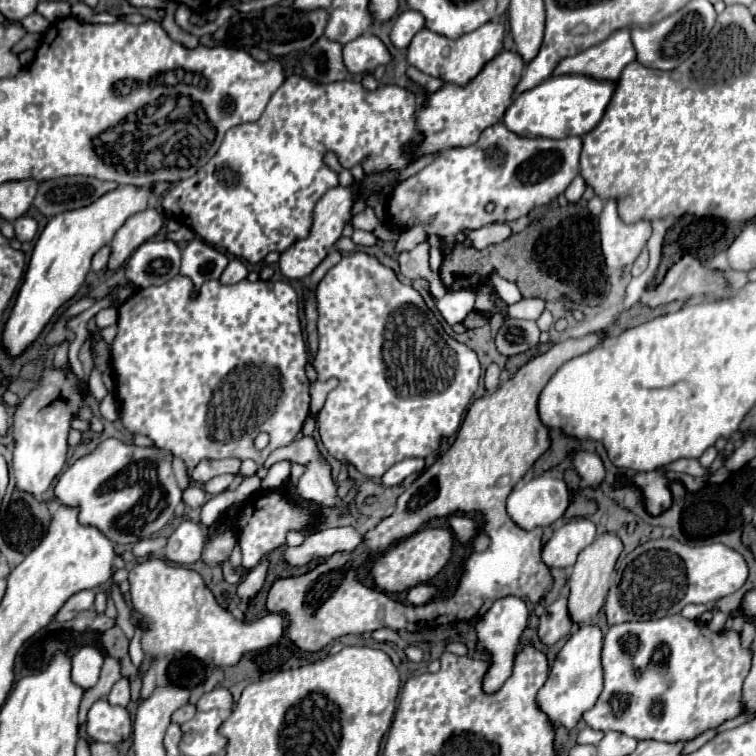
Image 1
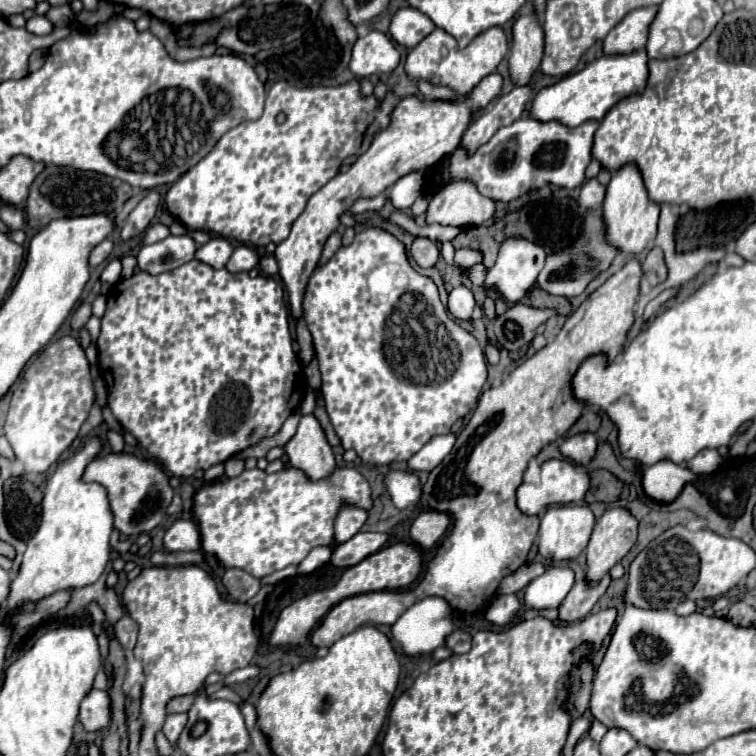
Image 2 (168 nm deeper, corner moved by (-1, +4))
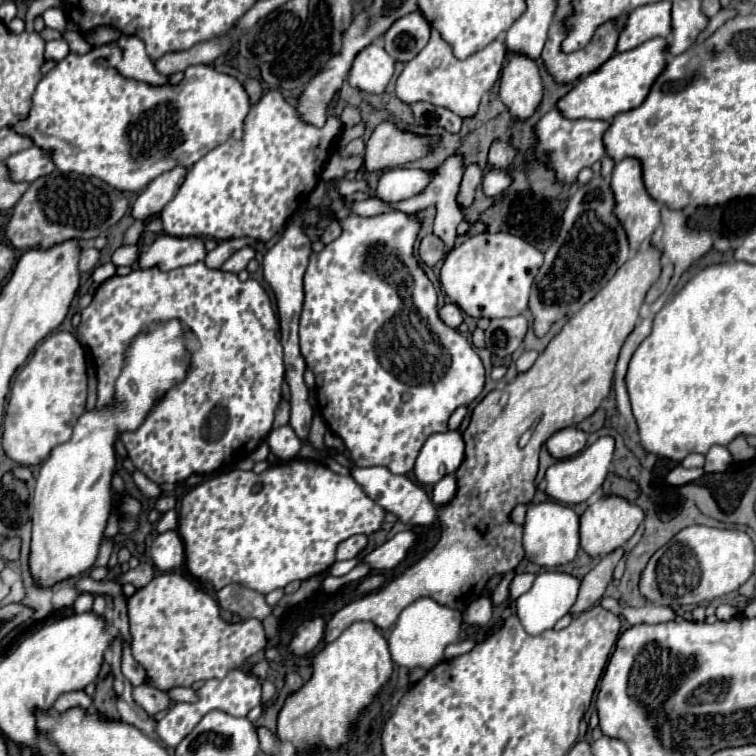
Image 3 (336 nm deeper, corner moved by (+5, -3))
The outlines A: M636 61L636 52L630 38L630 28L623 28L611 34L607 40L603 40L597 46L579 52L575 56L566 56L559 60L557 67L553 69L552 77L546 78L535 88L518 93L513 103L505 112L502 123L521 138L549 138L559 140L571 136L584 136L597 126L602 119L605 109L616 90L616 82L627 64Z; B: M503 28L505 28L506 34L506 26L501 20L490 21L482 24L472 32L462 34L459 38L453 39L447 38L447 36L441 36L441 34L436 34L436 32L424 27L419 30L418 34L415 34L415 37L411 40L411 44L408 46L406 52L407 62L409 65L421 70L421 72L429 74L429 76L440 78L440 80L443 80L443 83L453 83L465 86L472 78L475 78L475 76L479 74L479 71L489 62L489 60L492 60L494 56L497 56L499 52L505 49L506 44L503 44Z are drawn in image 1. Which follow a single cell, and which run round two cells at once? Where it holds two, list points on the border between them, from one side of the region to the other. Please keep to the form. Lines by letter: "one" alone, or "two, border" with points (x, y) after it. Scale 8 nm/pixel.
A: two, border (552, 75), (580, 73), (595, 79), (615, 82)
B: one

